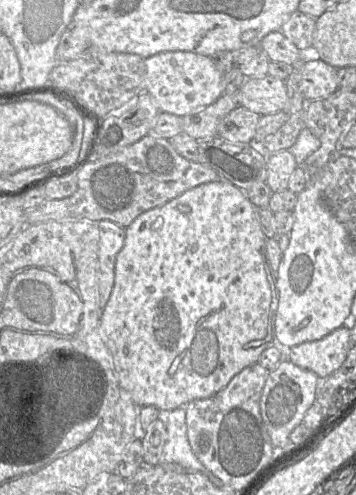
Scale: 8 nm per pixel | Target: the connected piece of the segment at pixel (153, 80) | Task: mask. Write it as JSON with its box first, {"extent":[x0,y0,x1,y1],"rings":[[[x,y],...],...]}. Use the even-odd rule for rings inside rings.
{"extent":[143,51,224,117],"rings":[[[167,51],[145,58],[145,66],[146,80],[143,92],[151,95],[160,112],[183,117],[212,104],[224,93],[224,74],[216,69],[210,56],[190,51]]]}

